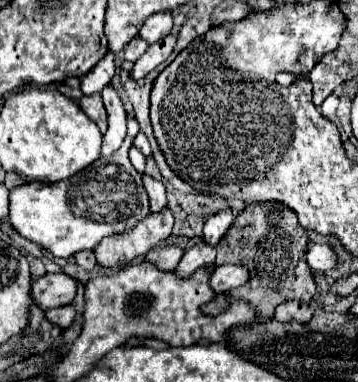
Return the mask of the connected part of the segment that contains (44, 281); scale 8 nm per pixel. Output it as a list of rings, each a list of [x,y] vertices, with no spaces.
[[[63,272],[45,274],[33,280],[33,298],[41,310],[67,306],[77,296],[79,282]]]

